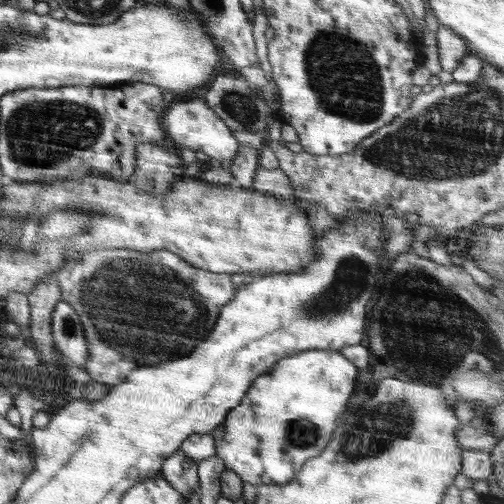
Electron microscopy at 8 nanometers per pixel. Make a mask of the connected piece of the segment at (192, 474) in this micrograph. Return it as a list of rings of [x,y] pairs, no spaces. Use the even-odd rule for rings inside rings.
[[[182,450],[175,451],[162,462],[161,472],[164,479],[188,498],[194,491],[198,491],[197,461],[188,458]]]

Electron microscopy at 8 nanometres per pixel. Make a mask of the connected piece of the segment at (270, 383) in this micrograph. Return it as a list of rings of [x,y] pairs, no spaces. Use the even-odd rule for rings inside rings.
[[[312,349],[305,350],[293,355],[290,355],[288,358],[282,359],[274,365],[271,371],[262,376],[258,376],[252,386],[246,391],[246,396],[240,400],[240,404],[236,408],[232,408],[222,424],[220,424],[214,431],[210,432],[212,437],[214,437],[214,445],[216,445],[215,454],[222,459],[222,462],[226,463],[226,468],[232,472],[238,474],[238,476],[243,480],[244,483],[254,484],[254,486],[263,485],[278,485],[290,482],[294,480],[294,474],[302,468],[302,465],[318,456],[326,444],[330,442],[330,438],[333,438],[334,432],[337,430],[338,426],[341,426],[342,422],[346,420],[346,404],[350,400],[350,396],[354,392],[354,380],[356,380],[356,374],[358,374],[358,369],[350,359],[344,357],[340,354],[340,351],[335,351],[332,349]]]

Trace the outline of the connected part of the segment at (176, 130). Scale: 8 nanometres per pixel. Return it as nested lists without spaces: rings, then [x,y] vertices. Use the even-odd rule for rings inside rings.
[[[202,96],[189,101],[170,103],[162,114],[162,127],[176,150],[202,151],[218,161],[232,161],[237,156],[241,144],[236,140],[230,127],[220,120]]]

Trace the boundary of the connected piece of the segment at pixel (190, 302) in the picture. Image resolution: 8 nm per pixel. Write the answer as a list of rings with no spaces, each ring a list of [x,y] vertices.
[[[70,248],[66,252],[66,262],[60,270],[56,270],[54,278],[58,282],[62,301],[74,307],[84,327],[90,356],[82,368],[92,381],[102,382],[110,388],[124,382],[136,366],[140,368],[166,362],[170,358],[182,358],[186,352],[190,354],[194,351],[212,333],[222,307],[234,299],[237,290],[230,274],[214,274],[195,267],[168,250],[138,254],[128,248],[102,248],[92,250],[90,254],[74,254]]]

